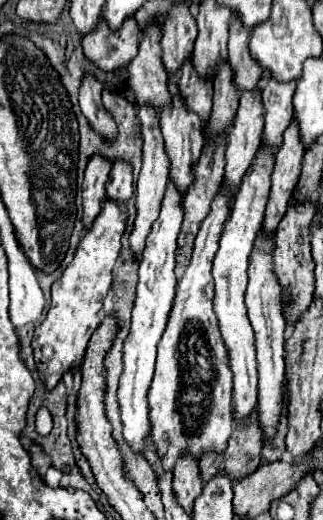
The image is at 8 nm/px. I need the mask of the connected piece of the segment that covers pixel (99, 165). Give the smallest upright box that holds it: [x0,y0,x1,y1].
[83,157,111,229]

